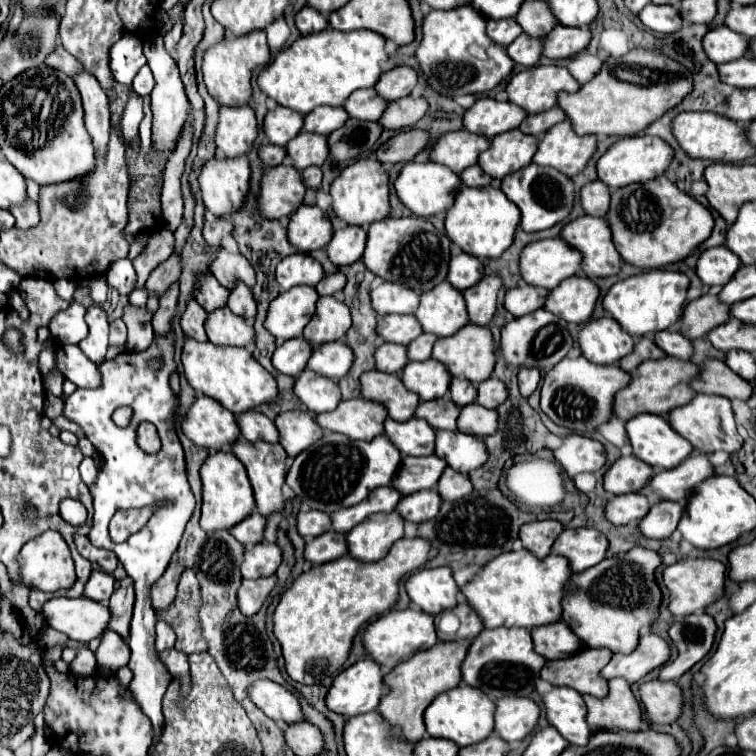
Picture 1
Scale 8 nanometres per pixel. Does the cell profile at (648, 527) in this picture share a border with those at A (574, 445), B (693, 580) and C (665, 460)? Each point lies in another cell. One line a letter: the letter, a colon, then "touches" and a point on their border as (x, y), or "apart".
A: apart
B: apart
C: apart

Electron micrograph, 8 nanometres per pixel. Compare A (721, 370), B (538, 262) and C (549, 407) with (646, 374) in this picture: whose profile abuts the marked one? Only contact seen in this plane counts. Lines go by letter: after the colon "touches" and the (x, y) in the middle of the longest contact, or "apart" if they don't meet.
A: touches (693, 379)
B: apart
C: touches (617, 391)

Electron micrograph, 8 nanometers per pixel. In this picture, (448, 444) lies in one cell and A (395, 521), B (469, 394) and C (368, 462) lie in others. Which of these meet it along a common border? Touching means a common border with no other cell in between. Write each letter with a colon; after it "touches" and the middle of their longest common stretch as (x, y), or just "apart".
A: apart
B: apart
C: apart

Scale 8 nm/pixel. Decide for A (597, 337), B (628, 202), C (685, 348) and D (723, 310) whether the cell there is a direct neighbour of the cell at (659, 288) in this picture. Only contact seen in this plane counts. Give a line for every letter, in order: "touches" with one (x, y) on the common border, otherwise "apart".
A: touches (622, 327)
B: touches (653, 268)
C: touches (659, 331)
D: touches (682, 310)

